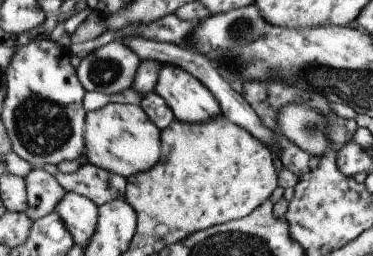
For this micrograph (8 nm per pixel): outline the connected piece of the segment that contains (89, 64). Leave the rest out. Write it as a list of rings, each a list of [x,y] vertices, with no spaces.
[[[113,40],[82,57],[76,74],[86,92],[116,94],[132,87],[140,60],[121,40]]]

